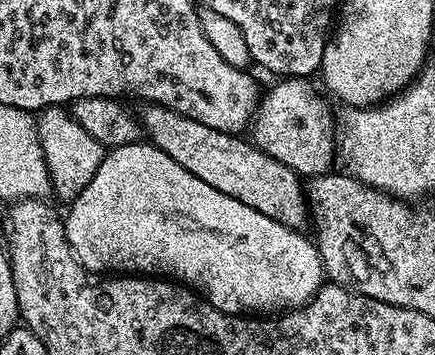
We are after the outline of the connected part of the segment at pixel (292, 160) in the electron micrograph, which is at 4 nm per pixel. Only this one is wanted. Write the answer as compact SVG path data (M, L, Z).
M280 77L271 91L264 93L255 109L253 121L249 127L250 141L261 152L273 156L273 160L281 160L289 168L293 168L300 176L314 176L328 173L337 162L337 118L331 115L327 102L310 86L307 78Z

